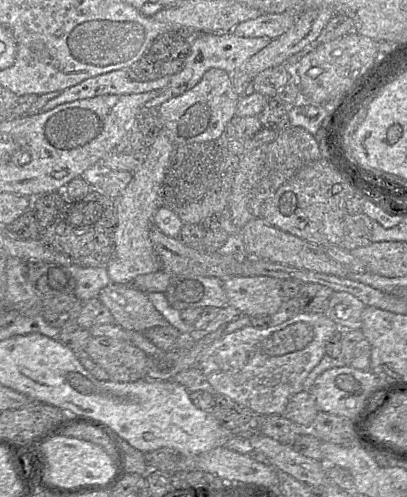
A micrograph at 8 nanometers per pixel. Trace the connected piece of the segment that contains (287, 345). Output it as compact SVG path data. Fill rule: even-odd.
M306 312L267 328L246 326L208 347L199 361L199 368L217 393L230 397L258 415L284 415L290 398L304 390L306 377L325 355L326 344L337 330L341 329L326 314Z

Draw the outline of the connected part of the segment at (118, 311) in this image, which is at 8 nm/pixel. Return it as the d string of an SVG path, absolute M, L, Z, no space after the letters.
M110 283L97 297L111 312L114 323L127 331L143 333L153 327L169 326L148 295L131 285Z

